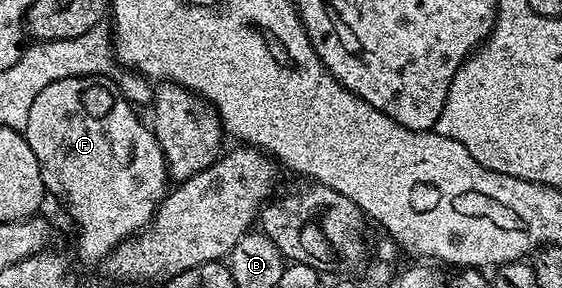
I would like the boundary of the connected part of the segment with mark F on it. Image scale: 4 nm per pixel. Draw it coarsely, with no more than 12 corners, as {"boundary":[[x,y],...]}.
{"boundary":[[105,75],[47,85],[23,136],[101,263],[168,190]]}

